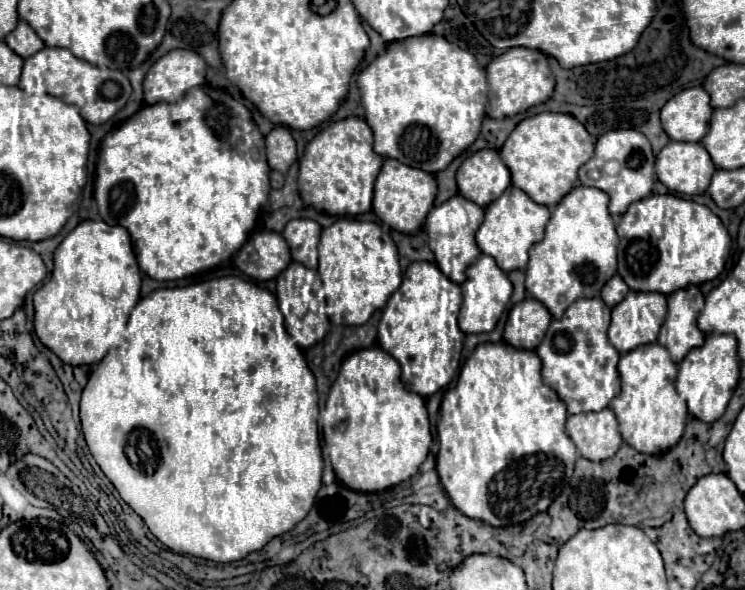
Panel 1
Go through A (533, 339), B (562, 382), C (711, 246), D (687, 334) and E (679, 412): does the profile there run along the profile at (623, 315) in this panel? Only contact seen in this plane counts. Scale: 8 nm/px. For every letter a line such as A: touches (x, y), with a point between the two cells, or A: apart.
A: apart
B: touches (607, 334)
C: touches (649, 291)
D: touches (665, 317)
E: touches (636, 347)

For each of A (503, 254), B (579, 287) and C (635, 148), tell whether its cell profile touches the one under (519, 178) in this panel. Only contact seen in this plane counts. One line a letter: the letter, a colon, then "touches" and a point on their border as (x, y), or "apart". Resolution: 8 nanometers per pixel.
A: touches (530, 197)
B: touches (564, 196)
C: touches (585, 161)

